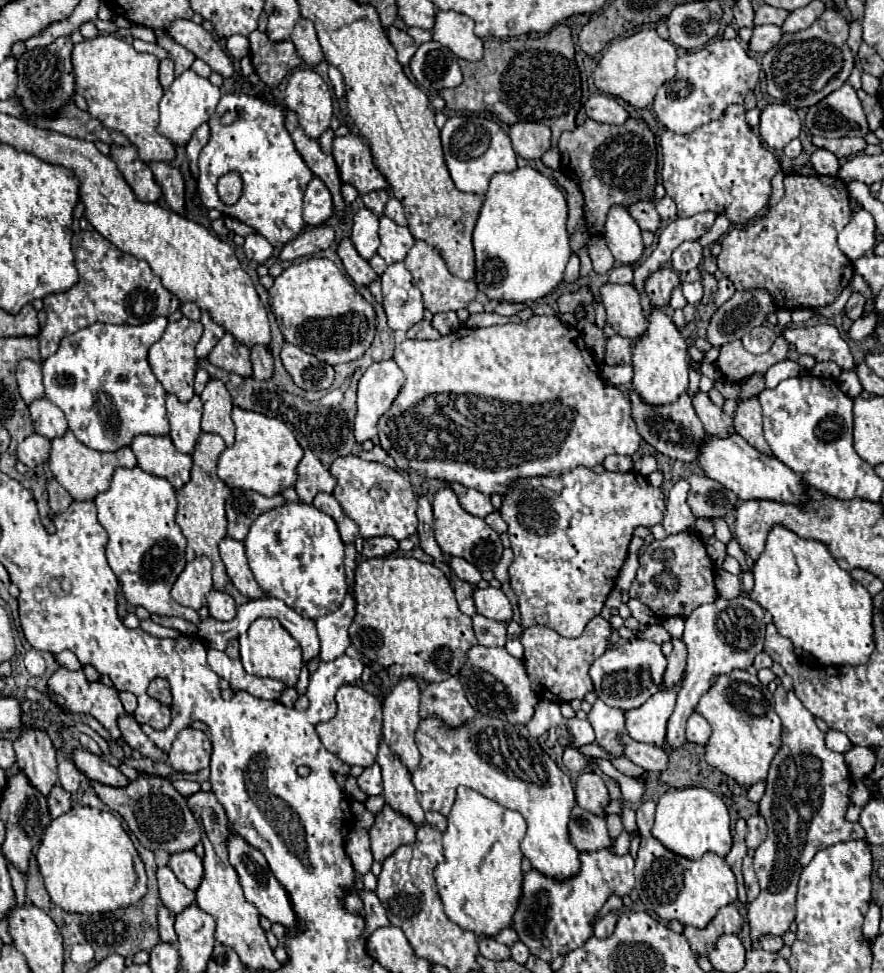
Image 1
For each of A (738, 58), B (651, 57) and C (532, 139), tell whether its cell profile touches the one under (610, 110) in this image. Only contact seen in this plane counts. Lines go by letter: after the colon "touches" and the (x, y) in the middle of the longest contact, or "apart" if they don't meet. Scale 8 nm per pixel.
A: apart
B: touches (606, 94)
C: apart

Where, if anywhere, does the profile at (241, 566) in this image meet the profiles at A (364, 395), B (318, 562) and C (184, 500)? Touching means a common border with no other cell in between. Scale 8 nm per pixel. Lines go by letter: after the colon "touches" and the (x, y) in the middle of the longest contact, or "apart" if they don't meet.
A: apart
B: touches (252, 571)
C: touches (222, 559)

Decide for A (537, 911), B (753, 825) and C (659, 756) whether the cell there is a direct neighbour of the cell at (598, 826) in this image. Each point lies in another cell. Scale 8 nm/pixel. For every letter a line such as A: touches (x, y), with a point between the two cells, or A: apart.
A: touches (595, 850)
B: apart
C: apart

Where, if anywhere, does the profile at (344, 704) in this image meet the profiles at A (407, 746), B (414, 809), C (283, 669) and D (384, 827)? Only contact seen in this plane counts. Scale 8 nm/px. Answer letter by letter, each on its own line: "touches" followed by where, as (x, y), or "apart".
A: touches (382, 719)
B: touches (377, 751)
C: apart
D: apart

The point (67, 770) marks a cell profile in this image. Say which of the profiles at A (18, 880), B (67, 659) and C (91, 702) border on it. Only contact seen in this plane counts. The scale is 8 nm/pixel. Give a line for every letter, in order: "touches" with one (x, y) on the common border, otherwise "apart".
A: apart
B: apart
C: apart

